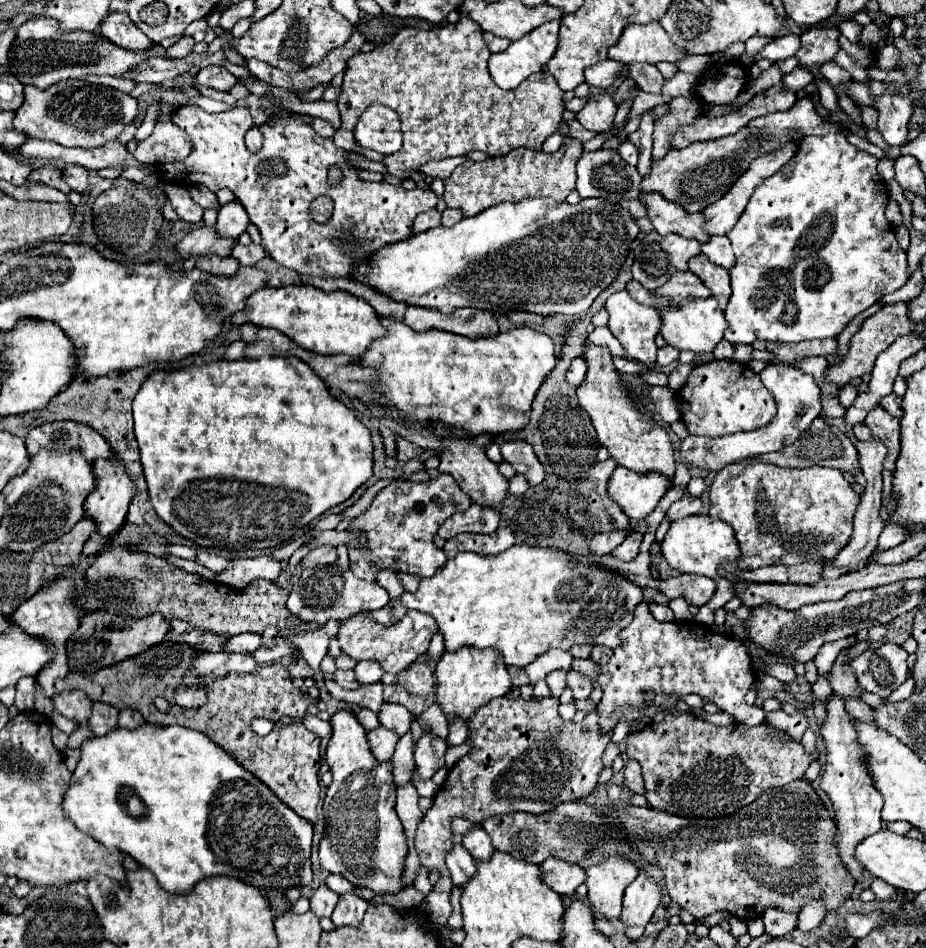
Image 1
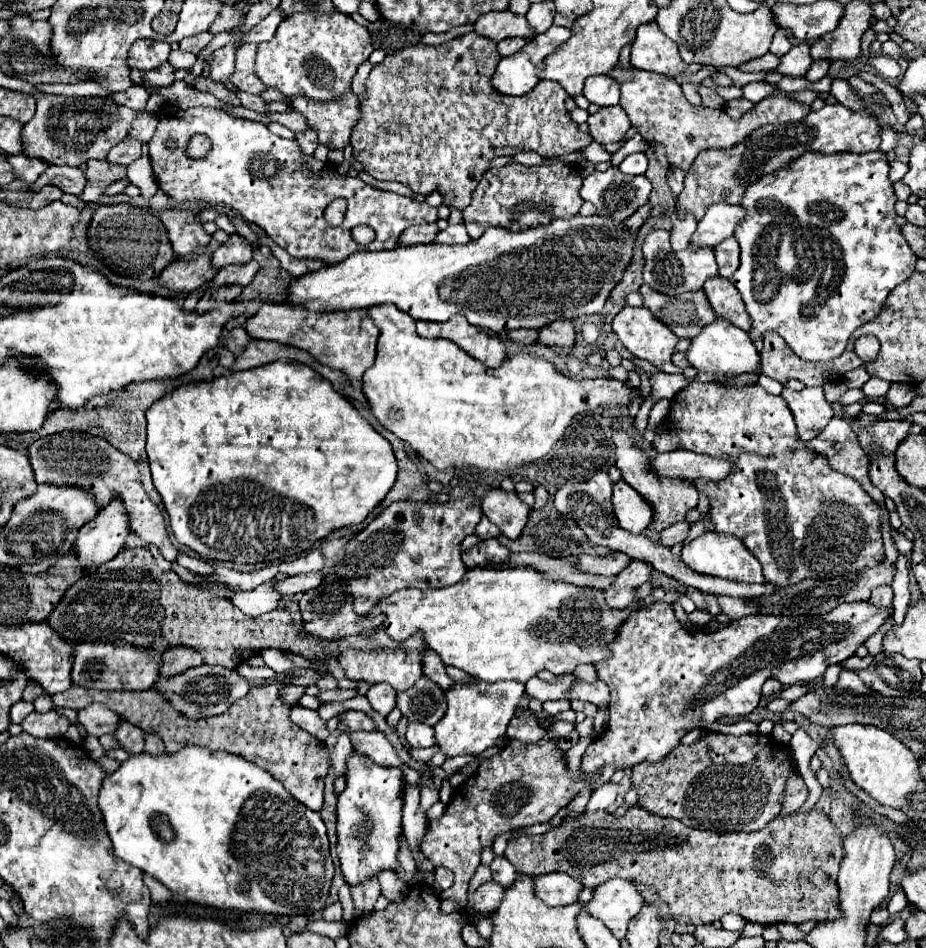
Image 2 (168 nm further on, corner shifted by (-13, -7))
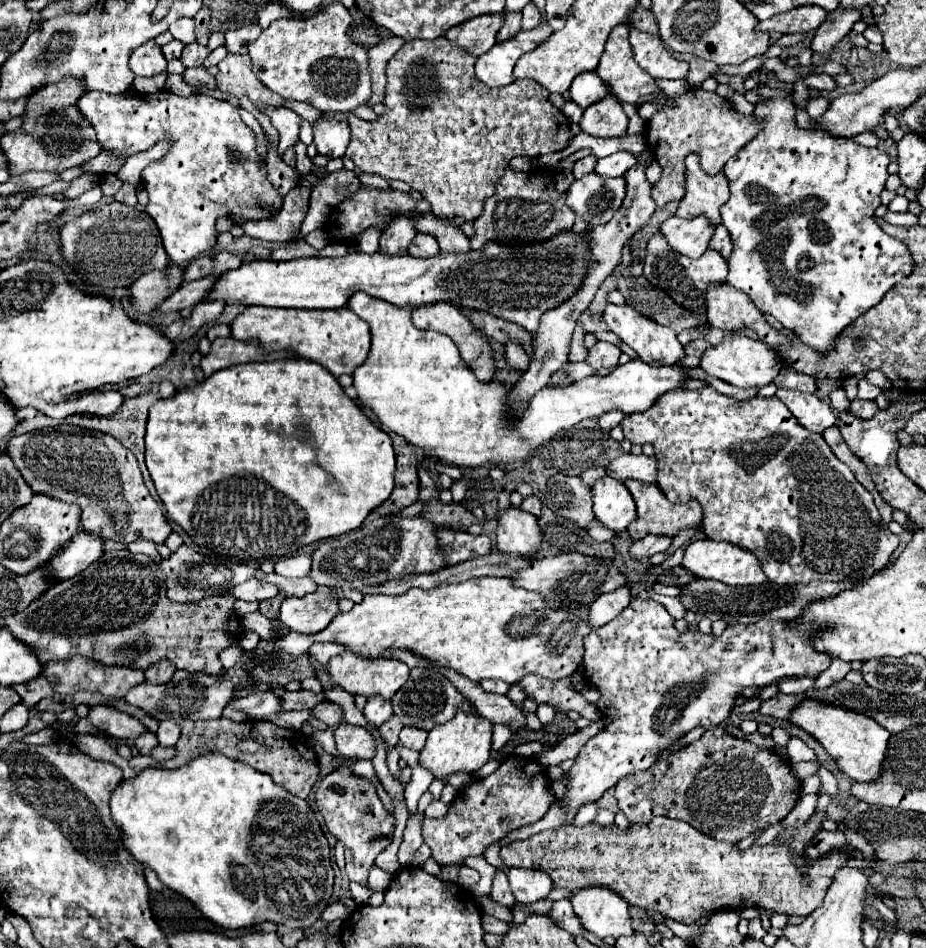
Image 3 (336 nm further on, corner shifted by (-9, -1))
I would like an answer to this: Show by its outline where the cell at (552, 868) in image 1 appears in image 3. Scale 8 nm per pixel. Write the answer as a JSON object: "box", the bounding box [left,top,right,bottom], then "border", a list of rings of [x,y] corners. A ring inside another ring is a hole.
{"box":[507,869,555,903],"border":[[[507,869],[509,885],[519,903],[535,903],[547,899],[549,891],[555,887],[553,879],[535,869]]]}

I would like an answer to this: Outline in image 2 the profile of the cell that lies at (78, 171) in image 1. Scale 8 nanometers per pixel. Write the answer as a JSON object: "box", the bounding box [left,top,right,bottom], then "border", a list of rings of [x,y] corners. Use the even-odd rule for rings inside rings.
{"box":[31,167,87,195],"border":[[[47,167],[39,179],[31,185],[31,191],[41,191],[45,185],[55,185],[63,193],[73,193],[81,195],[87,179],[81,169],[75,167]]]}

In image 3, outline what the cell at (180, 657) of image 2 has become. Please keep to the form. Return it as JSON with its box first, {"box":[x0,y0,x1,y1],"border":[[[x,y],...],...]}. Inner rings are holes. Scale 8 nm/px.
{"box":[145,659,177,683],"border":[[[161,659],[159,663],[151,665],[145,671],[145,679],[147,679],[147,683],[167,683],[173,677],[175,671],[177,669],[173,667],[173,663],[169,659]]]}

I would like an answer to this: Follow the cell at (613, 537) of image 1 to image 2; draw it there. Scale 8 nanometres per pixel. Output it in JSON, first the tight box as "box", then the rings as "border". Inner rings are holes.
{"box":[577,553,629,577],"border":[[[611,553],[607,557],[597,557],[597,555],[579,555],[577,557],[577,569],[581,573],[591,573],[591,575],[605,575],[613,577],[619,575],[629,563],[629,557],[625,553]]]}

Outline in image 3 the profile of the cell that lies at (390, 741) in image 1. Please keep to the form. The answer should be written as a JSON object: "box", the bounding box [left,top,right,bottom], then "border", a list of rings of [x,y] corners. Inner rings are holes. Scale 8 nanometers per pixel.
{"box":[333,723,375,759],"border":[[[341,723],[333,731],[337,741],[339,755],[355,757],[355,759],[373,759],[375,755],[375,741],[365,727]]]}

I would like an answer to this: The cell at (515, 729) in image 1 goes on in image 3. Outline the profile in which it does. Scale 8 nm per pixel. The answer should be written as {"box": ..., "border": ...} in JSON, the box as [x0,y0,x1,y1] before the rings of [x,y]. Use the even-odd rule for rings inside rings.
{"box":[423,755,553,865],"border":[[[511,755],[489,777],[459,789],[445,817],[423,821],[425,845],[429,845],[439,865],[461,865],[469,855],[481,855],[505,833],[539,821],[553,803],[549,787],[551,779],[537,757]]]}

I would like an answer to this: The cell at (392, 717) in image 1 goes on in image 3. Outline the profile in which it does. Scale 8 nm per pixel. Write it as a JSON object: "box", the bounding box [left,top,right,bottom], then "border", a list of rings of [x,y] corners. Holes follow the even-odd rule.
{"box":[399,727,427,751],"border":[[[403,727],[401,735],[399,735],[399,743],[403,743],[409,749],[421,751],[423,745],[427,741],[427,731],[425,729],[417,729],[417,727]]]}

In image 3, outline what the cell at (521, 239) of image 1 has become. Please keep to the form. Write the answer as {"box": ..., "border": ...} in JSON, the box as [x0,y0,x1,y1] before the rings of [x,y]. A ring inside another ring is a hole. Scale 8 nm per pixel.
{"box":[207,229,593,333],"border":[[[567,229],[541,243],[505,245],[487,241],[479,251],[441,251],[425,259],[413,257],[407,251],[395,255],[353,251],[345,257],[303,257],[293,261],[255,259],[231,273],[223,273],[223,281],[215,285],[215,293],[207,299],[223,299],[235,305],[339,309],[347,305],[353,293],[363,291],[397,307],[423,307],[439,301],[455,303],[459,307],[491,313],[535,333],[539,317],[545,311],[559,307],[581,289],[593,263],[589,231],[577,235],[573,229]]]}

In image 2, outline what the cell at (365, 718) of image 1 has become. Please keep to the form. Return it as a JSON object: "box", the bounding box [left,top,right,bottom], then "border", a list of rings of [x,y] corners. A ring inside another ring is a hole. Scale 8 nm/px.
{"box":[339,711,375,731],"border":[[[347,711],[339,717],[339,721],[345,723],[351,731],[359,731],[359,729],[361,731],[375,731],[375,725],[373,725],[371,717],[361,713],[361,711]]]}

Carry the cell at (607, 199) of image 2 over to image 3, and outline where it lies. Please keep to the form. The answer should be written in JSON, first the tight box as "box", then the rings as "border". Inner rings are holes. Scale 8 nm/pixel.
{"box":[565,171,627,227],"border":[[[593,171],[571,183],[565,201],[577,215],[585,217],[585,221],[595,227],[613,219],[625,193],[627,187],[623,177],[601,177]]]}

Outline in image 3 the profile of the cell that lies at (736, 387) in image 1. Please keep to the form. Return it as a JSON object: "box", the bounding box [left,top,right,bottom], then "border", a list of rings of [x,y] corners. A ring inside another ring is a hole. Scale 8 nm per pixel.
{"box":[623,387,899,585],"border":[[[701,387],[701,389],[695,389],[695,391],[675,389],[675,391],[669,391],[667,395],[659,397],[659,401],[653,405],[653,409],[647,409],[645,413],[637,413],[637,415],[627,415],[623,419],[623,433],[625,433],[625,439],[629,439],[631,443],[643,445],[645,441],[649,441],[655,447],[655,455],[659,457],[657,485],[669,497],[669,501],[671,503],[685,503],[689,499],[697,499],[703,505],[703,515],[705,515],[703,517],[703,531],[705,531],[705,535],[709,539],[727,541],[727,543],[733,543],[733,545],[739,545],[747,551],[751,551],[759,559],[763,573],[767,575],[767,579],[771,583],[795,585],[795,583],[809,583],[813,579],[821,579],[821,581],[869,579],[873,573],[887,567],[891,553],[899,545],[897,535],[893,535],[883,525],[871,493],[855,479],[851,469],[831,453],[825,439],[817,433],[807,433],[807,429],[803,429],[799,425],[799,421],[795,421],[795,417],[791,417],[791,411],[783,403],[779,403],[779,399],[775,395],[773,397],[751,397],[747,401],[739,401],[739,399],[721,395],[711,387]]]}

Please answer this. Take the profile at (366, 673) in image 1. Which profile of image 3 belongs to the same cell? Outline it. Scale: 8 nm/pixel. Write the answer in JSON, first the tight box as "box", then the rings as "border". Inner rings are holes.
{"box":[363,695,393,725],"border":[[[371,695],[367,699],[367,705],[363,709],[363,715],[369,723],[373,725],[383,725],[391,715],[393,715],[393,707],[391,707],[391,701],[385,699],[385,697],[379,697],[379,695]]]}

